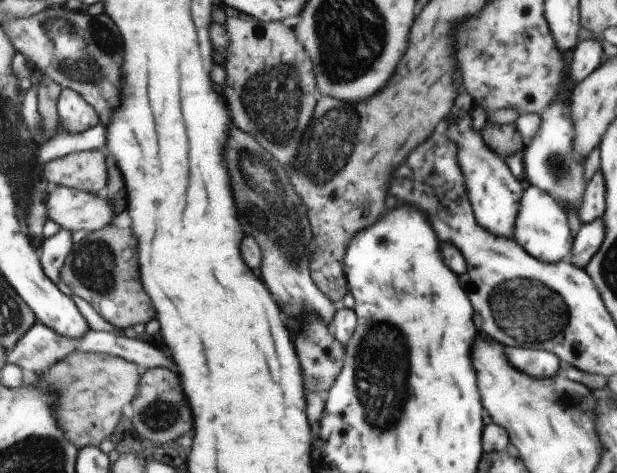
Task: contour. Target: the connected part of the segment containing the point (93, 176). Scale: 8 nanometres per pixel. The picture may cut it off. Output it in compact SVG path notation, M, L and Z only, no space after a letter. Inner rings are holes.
M99 150L64 154L42 170L47 181L89 193L105 193L109 183L105 155Z

